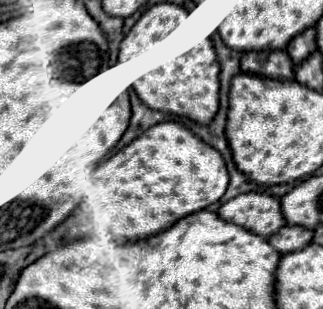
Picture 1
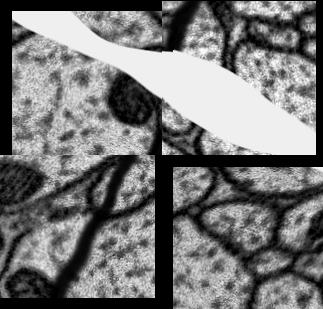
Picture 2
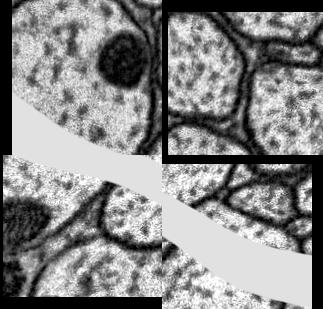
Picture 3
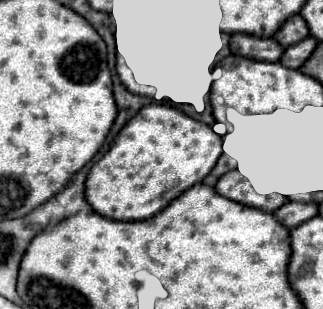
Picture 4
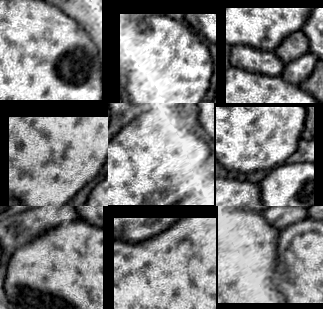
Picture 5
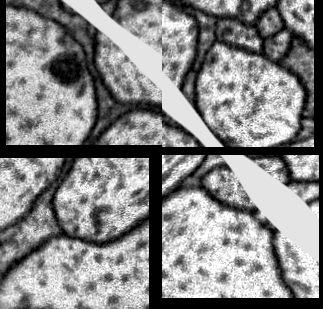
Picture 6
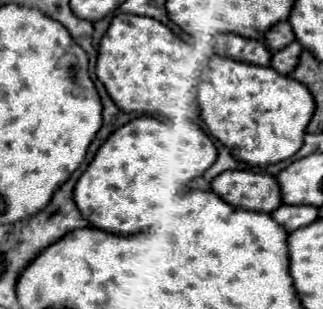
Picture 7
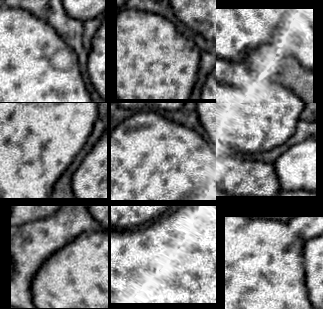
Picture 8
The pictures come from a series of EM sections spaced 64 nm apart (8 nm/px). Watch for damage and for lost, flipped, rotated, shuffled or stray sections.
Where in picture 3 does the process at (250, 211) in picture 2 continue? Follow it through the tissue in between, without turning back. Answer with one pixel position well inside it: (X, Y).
(271, 203)

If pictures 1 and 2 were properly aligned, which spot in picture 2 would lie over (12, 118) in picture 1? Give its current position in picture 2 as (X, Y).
(59, 130)

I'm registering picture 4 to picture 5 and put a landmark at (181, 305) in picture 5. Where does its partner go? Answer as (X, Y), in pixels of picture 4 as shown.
(188, 282)

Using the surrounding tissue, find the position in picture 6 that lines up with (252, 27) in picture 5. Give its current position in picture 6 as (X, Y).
(237, 2)

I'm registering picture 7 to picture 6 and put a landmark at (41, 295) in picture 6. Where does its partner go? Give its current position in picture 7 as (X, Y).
(54, 285)

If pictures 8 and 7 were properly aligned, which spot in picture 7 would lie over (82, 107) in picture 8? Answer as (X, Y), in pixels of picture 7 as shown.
(85, 115)

